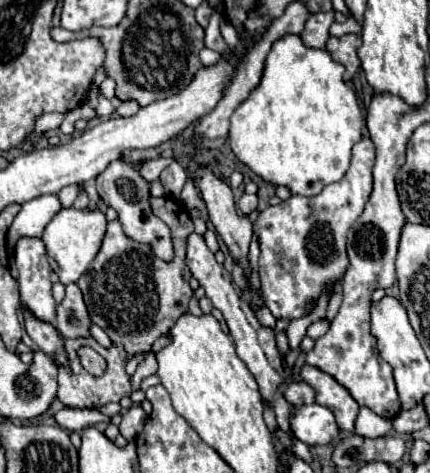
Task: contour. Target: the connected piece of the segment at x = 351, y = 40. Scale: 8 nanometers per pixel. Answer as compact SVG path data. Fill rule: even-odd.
M346 34L346 36L330 36L326 42L326 50L332 54L332 58L340 64L346 66L344 72L344 80L348 82L360 68L360 60L358 60L358 46L362 44L358 34Z

